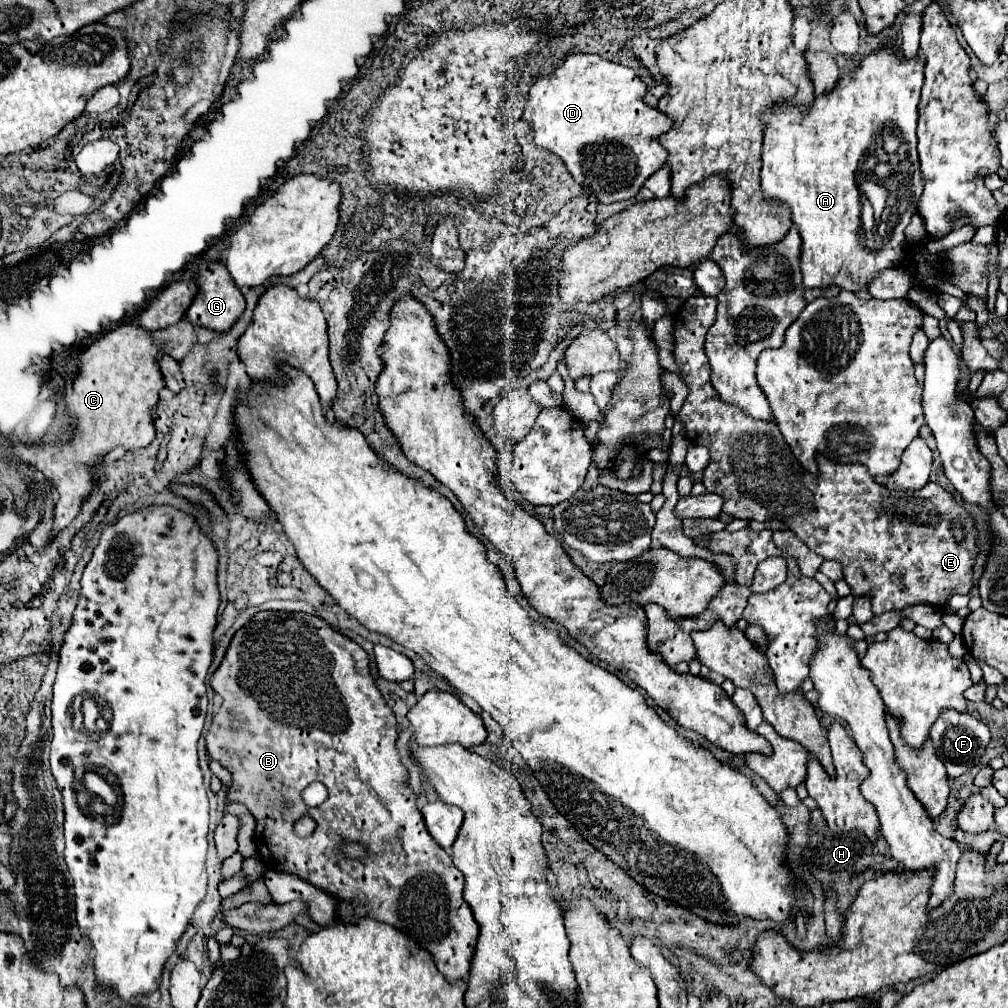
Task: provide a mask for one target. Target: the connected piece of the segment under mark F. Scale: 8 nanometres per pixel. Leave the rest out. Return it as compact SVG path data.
M946 710L934 722L934 726L930 730L930 738L932 738L932 744L938 752L938 758L946 766L948 778L954 780L954 778L970 772L978 764L978 760L984 756L986 746L990 744L990 728L984 722L980 722L978 718L970 716L970 714L960 714L960 712L954 712L954 710Z

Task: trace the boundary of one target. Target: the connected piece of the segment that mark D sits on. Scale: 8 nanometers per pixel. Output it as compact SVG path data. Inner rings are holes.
M568 56L566 62L552 74L538 78L530 88L530 100L524 108L524 118L532 126L534 144L554 152L568 168L572 178L598 202L612 204L634 198L646 176L651 176L665 164L668 153L659 138L672 128L673 120L644 102L646 84L632 68L600 56Z

